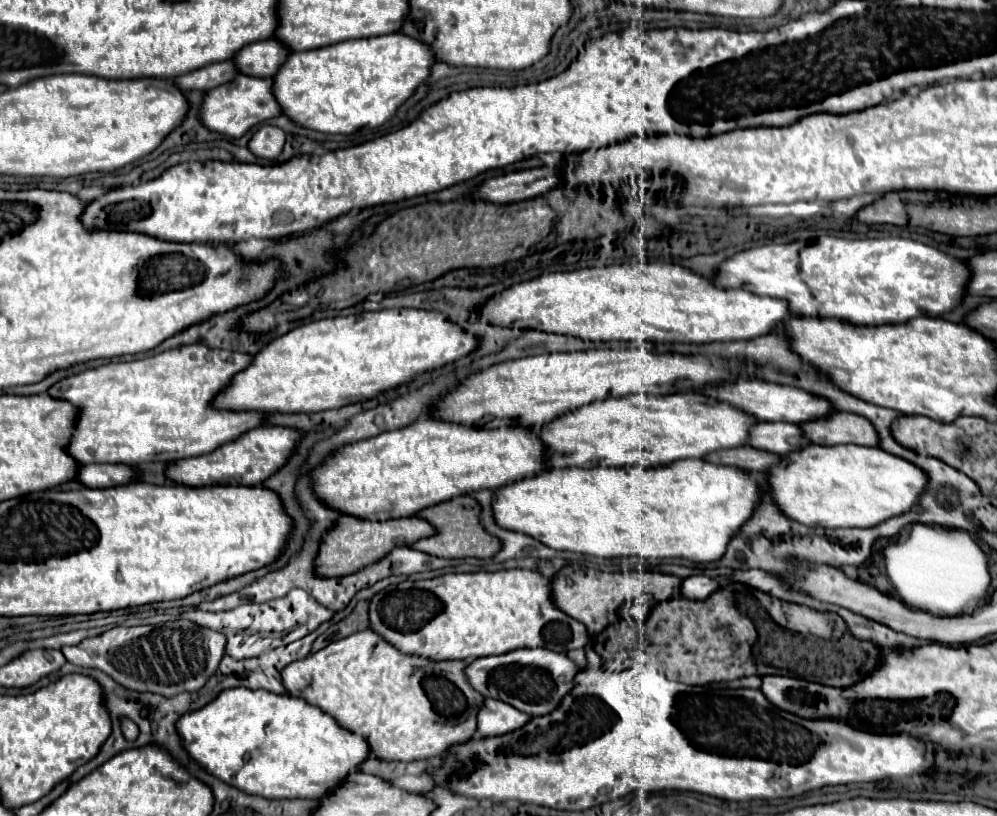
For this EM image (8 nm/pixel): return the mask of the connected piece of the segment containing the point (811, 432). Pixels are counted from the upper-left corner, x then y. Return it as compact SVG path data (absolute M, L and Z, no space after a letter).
M836 412L826 420L816 420L804 424L808 438L816 444L834 446L834 444L858 444L858 446L878 446L880 438L872 422L864 416L850 412Z

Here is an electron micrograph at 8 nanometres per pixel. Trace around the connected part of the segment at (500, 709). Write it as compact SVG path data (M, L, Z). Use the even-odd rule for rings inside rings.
M484 700L480 712L478 712L478 734L488 736L488 734L506 734L512 732L524 722L528 722L532 716L520 714L520 710L512 710L506 702L500 700Z

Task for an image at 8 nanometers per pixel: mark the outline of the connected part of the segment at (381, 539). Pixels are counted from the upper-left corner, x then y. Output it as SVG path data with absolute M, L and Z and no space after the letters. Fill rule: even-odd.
M342 516L338 518L336 526L328 532L328 536L324 536L324 546L318 552L316 570L318 574L324 574L324 576L346 576L346 574L358 572L364 566L380 562L384 556L392 552L392 548L410 546L420 538L428 538L434 534L436 534L436 528L420 516L382 520L382 522L356 518L356 516Z

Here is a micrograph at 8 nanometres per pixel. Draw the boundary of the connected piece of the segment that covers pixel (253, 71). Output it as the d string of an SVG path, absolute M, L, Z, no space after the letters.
M268 38L264 42L254 42L252 46L246 46L246 50L240 50L240 54L236 54L236 66L240 66L240 72L250 74L250 76L274 76L282 64L286 62L290 54L290 48L276 40L276 38Z

